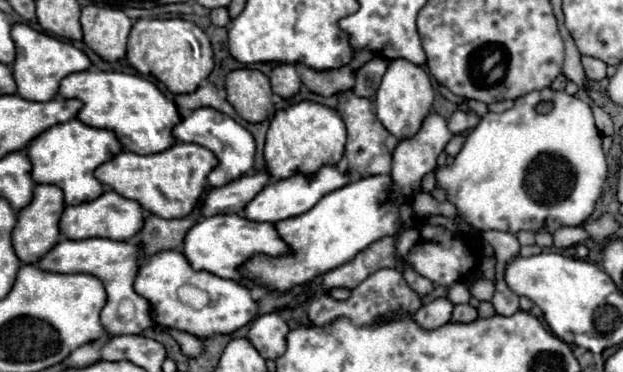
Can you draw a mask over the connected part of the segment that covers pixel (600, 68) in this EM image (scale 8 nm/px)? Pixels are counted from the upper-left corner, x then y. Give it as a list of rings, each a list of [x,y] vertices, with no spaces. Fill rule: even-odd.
[[[583,56],[581,58],[583,62],[583,68],[585,68],[585,74],[589,80],[603,80],[607,74],[607,64],[603,64],[603,60],[597,60],[597,58],[589,58],[589,56]]]

